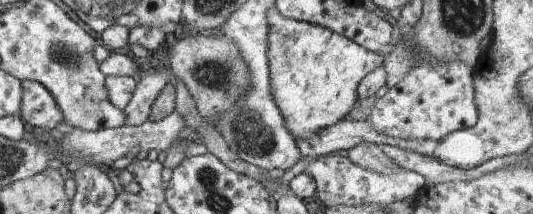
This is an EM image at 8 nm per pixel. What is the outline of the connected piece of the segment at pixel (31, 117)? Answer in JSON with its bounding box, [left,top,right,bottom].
[21,79,64,133]

